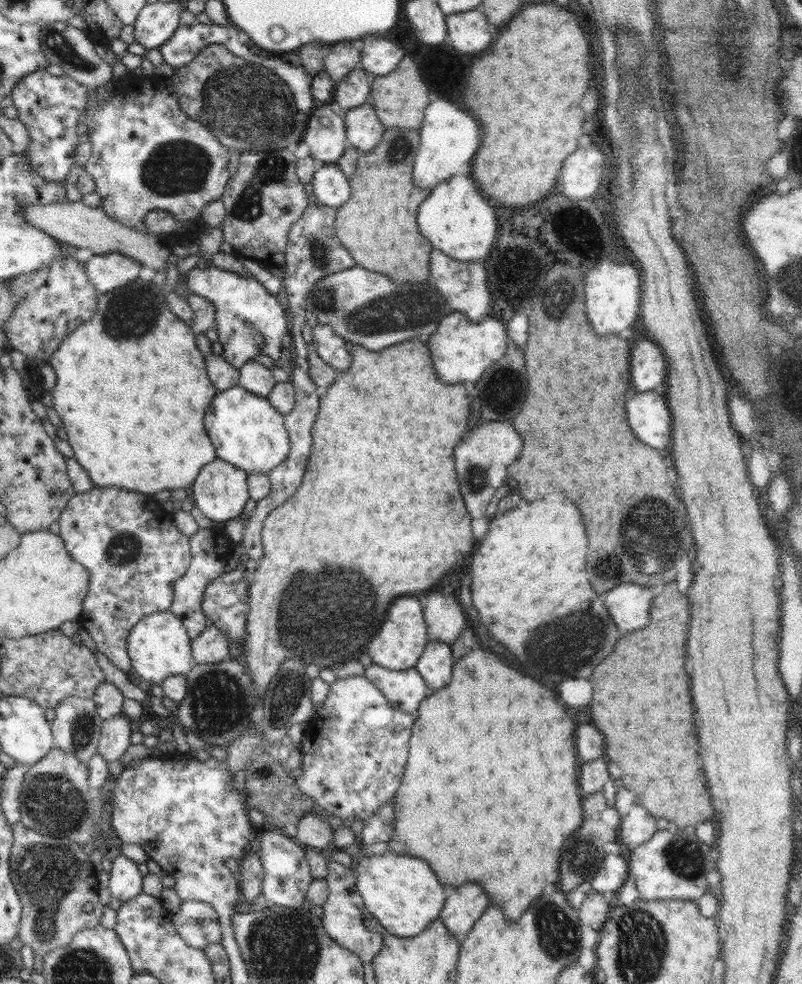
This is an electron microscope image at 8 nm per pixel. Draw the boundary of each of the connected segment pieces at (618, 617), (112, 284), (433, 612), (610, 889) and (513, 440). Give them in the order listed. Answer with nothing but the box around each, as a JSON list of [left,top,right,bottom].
[[604,584,656,630],[85,252,141,293],[423,592,466,645],[589,854,629,897],[454,420,522,518]]

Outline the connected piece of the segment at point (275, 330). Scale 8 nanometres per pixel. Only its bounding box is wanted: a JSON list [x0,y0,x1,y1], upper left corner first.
[185,264,292,369]

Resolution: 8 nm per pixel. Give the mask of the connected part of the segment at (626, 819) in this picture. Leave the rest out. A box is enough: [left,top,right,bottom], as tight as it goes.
[617,806,658,848]

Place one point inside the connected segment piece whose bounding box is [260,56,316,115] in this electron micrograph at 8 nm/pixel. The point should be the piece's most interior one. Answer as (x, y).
(299, 81)

